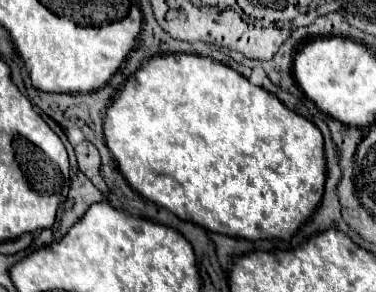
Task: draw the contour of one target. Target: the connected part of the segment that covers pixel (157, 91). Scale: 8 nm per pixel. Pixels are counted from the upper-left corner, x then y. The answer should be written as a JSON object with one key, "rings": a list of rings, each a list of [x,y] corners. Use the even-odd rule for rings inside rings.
{"rings":[[[163,54],[143,62],[111,100],[103,134],[133,190],[209,232],[247,240],[289,240],[323,196],[325,156],[319,128],[285,108],[265,88],[253,86],[233,68],[205,56]]]}

